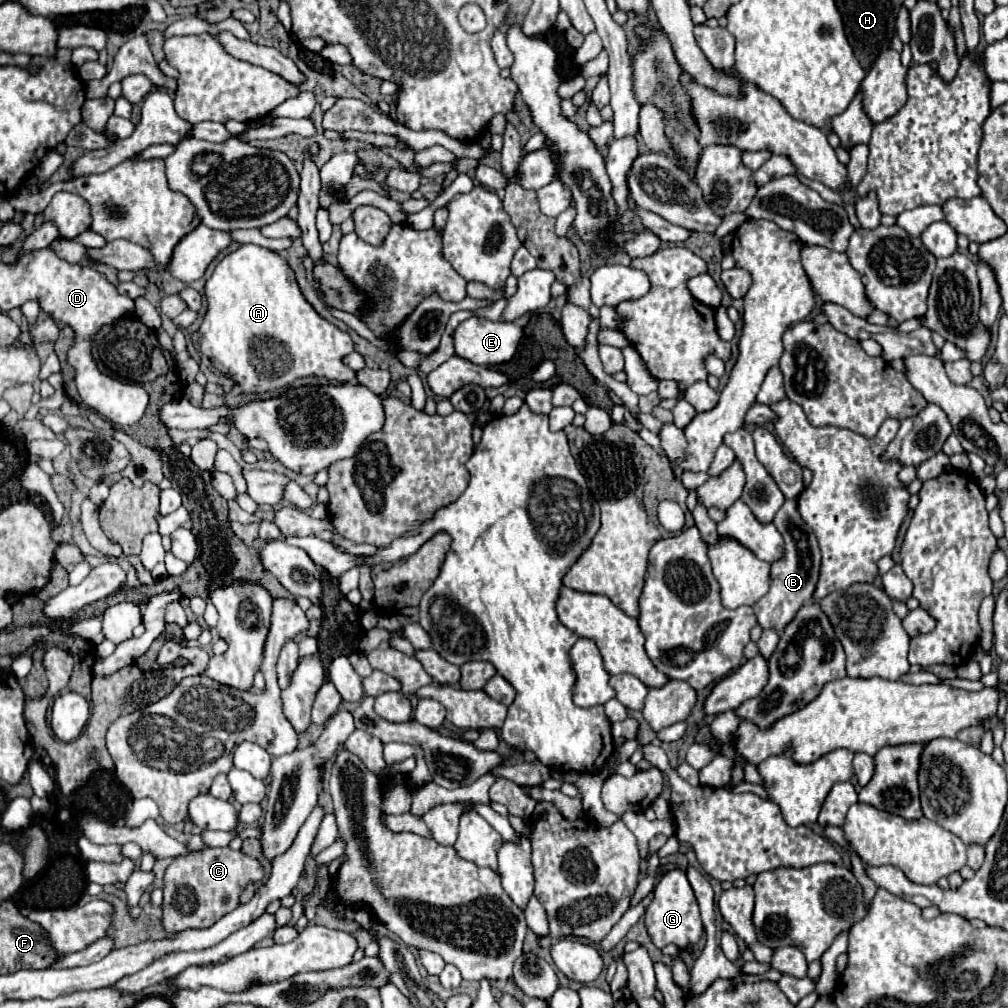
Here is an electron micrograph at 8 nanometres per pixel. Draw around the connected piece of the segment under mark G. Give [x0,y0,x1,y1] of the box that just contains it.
[645,869,703,951]

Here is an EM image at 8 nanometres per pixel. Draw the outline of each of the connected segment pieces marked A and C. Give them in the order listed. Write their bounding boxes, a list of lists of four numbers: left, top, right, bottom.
[[199,243,355,393],[163,849,263,933]]

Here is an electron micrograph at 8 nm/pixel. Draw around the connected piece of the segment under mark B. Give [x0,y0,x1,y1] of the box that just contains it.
[753,499,821,633]

